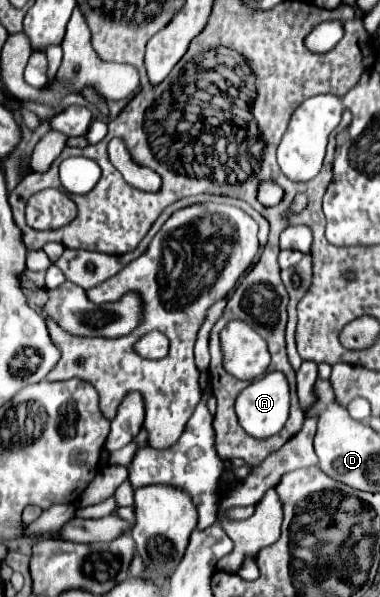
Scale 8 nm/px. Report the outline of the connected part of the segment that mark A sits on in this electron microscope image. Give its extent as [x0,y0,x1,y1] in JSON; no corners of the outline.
[235,372,290,438]

